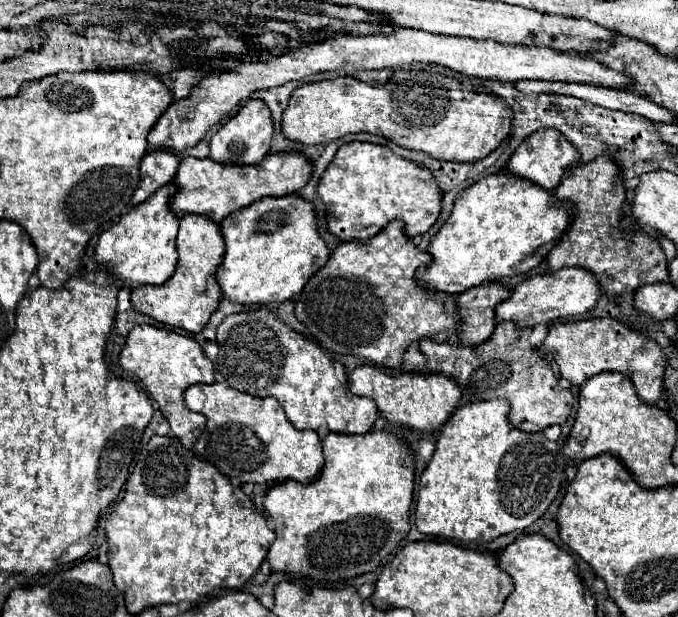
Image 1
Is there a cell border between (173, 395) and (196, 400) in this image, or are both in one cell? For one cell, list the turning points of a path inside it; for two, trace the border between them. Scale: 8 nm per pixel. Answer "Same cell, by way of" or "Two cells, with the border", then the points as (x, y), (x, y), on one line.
Two cells, with the border (194, 450), (199, 435), (205, 429), (206, 417), (191, 411), (186, 406), (184, 394), (191, 385), (211, 384), (218, 380)

